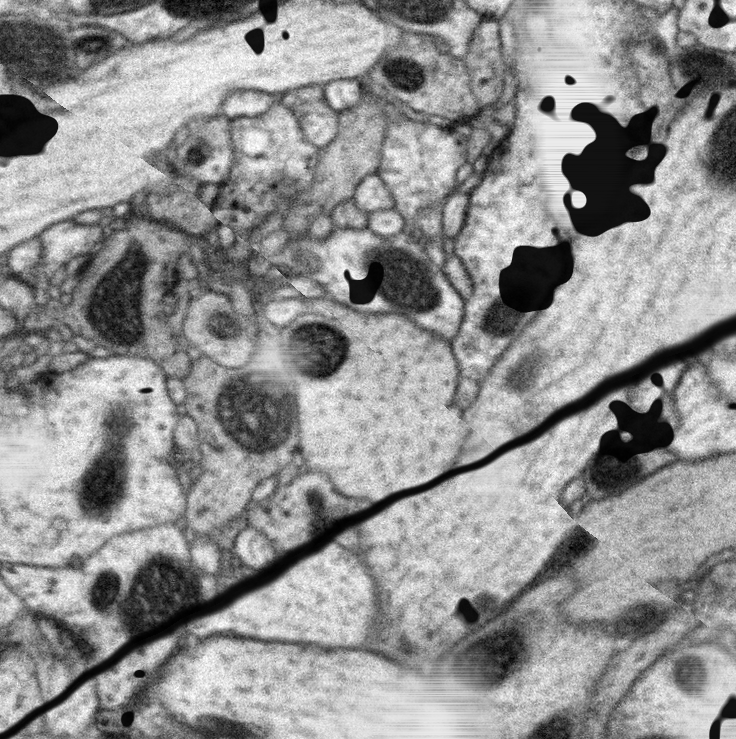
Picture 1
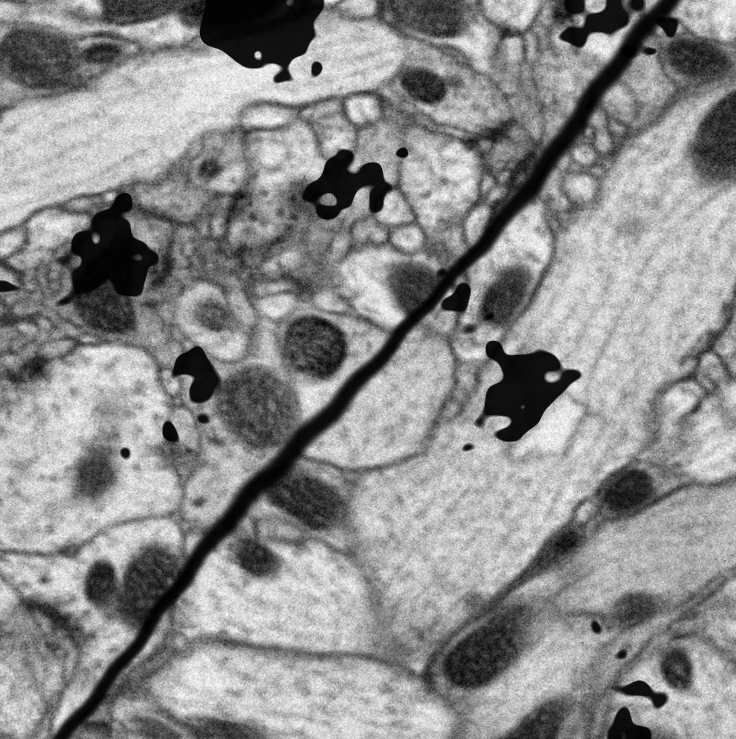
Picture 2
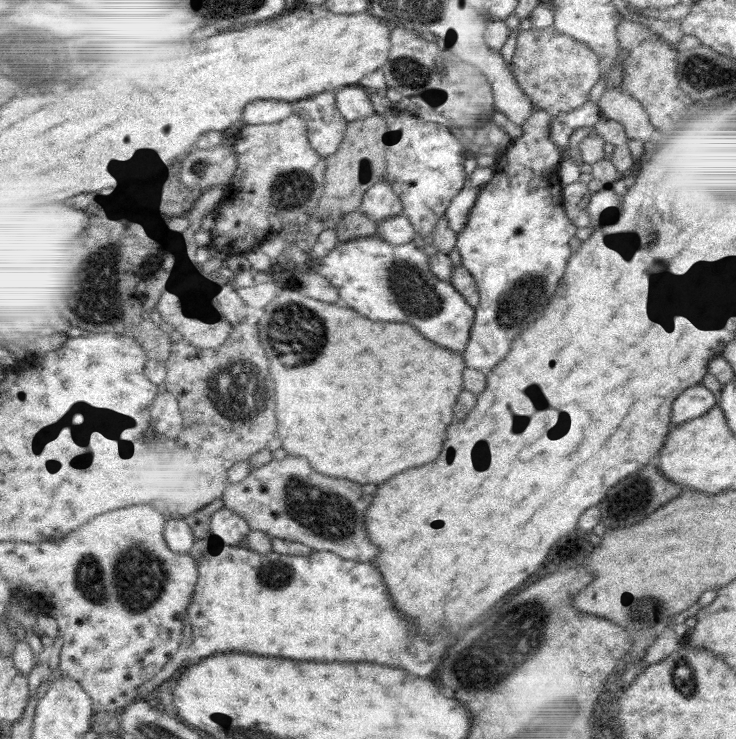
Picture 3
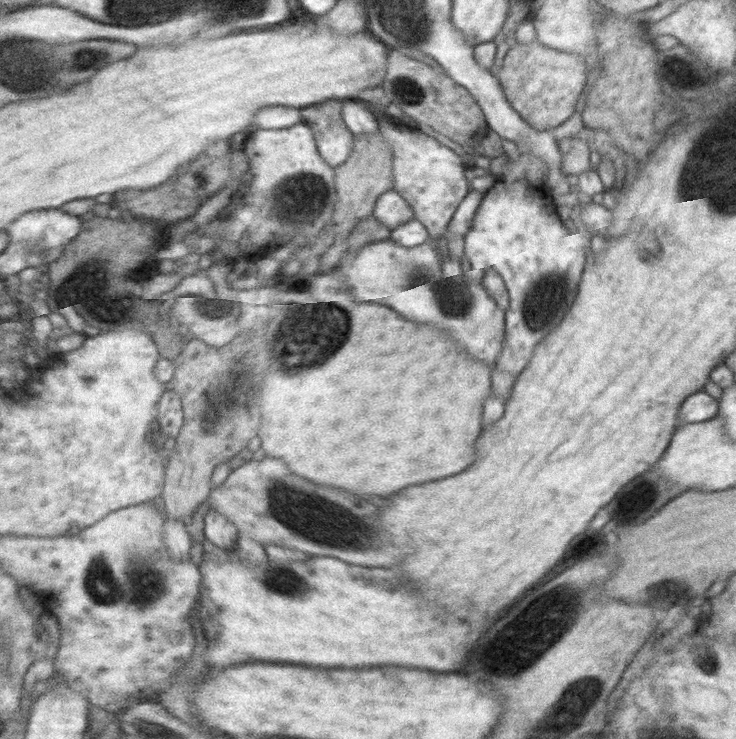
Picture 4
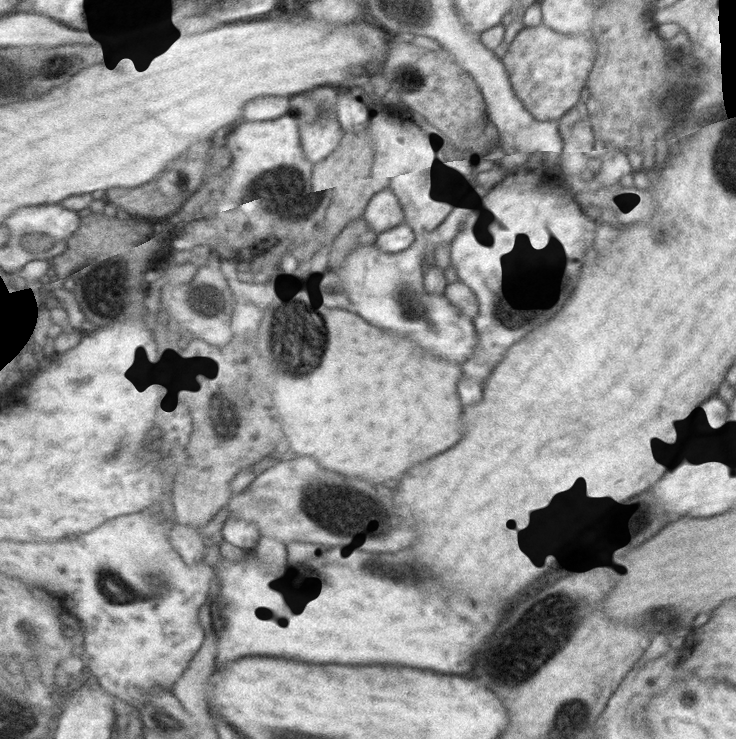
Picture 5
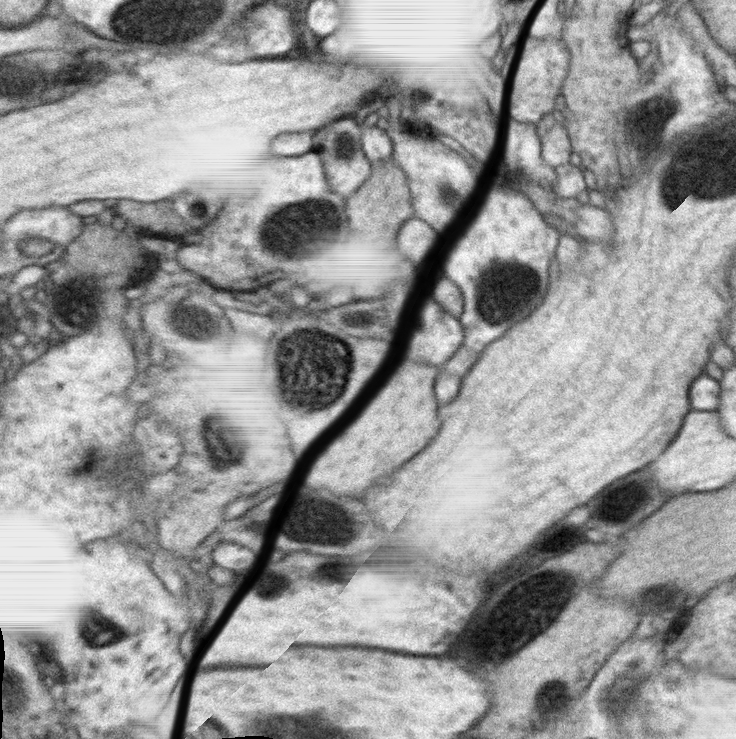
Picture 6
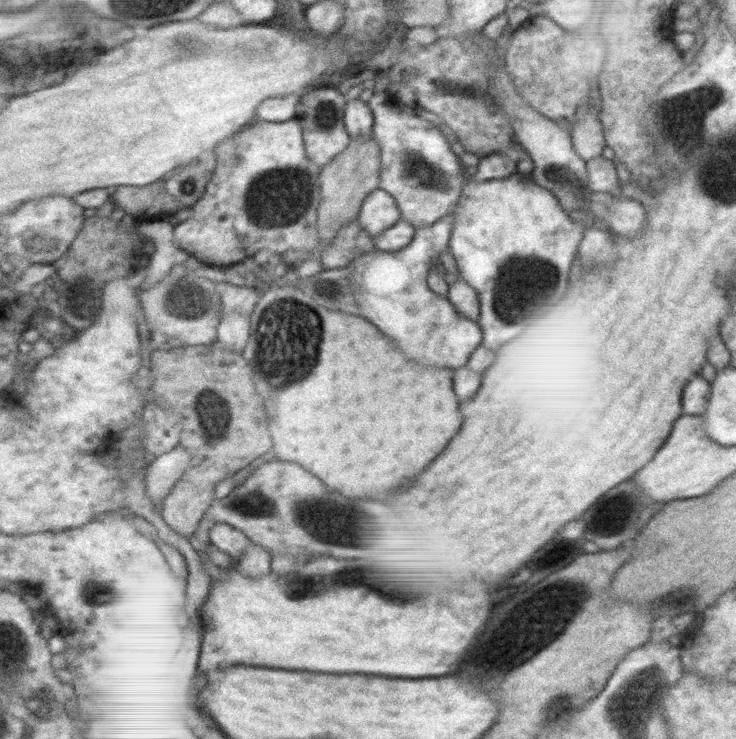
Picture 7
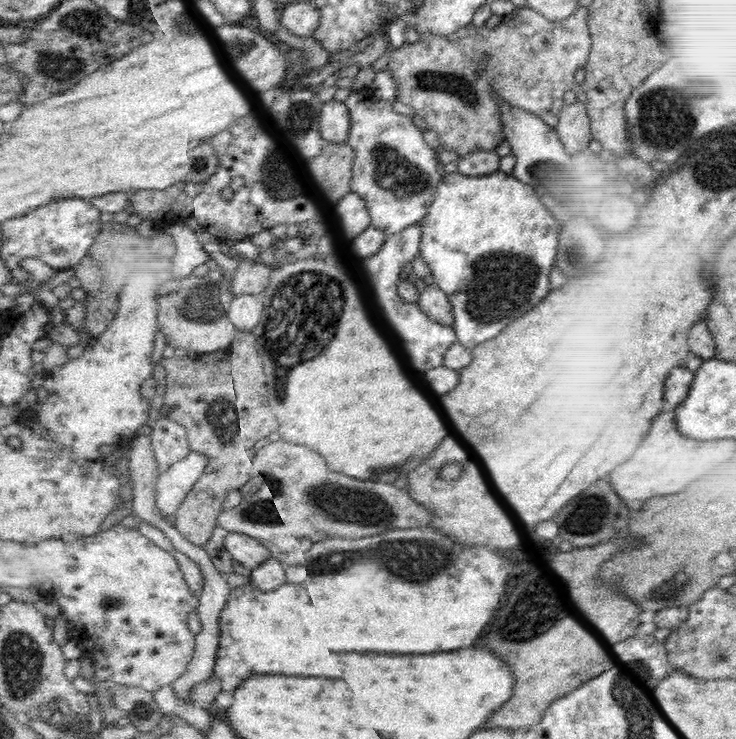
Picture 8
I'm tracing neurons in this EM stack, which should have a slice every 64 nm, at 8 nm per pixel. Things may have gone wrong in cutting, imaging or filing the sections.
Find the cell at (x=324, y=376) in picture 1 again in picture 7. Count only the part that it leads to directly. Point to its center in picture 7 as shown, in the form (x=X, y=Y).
(x=353, y=408)

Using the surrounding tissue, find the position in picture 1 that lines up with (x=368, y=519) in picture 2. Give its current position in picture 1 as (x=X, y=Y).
(x=383, y=524)

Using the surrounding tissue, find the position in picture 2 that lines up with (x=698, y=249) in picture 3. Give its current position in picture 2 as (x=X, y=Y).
(x=683, y=237)

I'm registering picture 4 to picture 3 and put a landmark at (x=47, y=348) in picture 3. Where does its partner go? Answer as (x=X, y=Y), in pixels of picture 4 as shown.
(x=68, y=347)

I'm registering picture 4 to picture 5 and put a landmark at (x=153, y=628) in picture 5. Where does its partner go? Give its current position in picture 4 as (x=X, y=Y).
(x=137, y=632)

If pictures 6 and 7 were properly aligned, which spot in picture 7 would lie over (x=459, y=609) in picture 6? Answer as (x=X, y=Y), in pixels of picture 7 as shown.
(x=460, y=629)

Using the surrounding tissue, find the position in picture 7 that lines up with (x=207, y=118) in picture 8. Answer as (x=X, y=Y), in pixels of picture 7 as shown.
(x=193, y=143)

